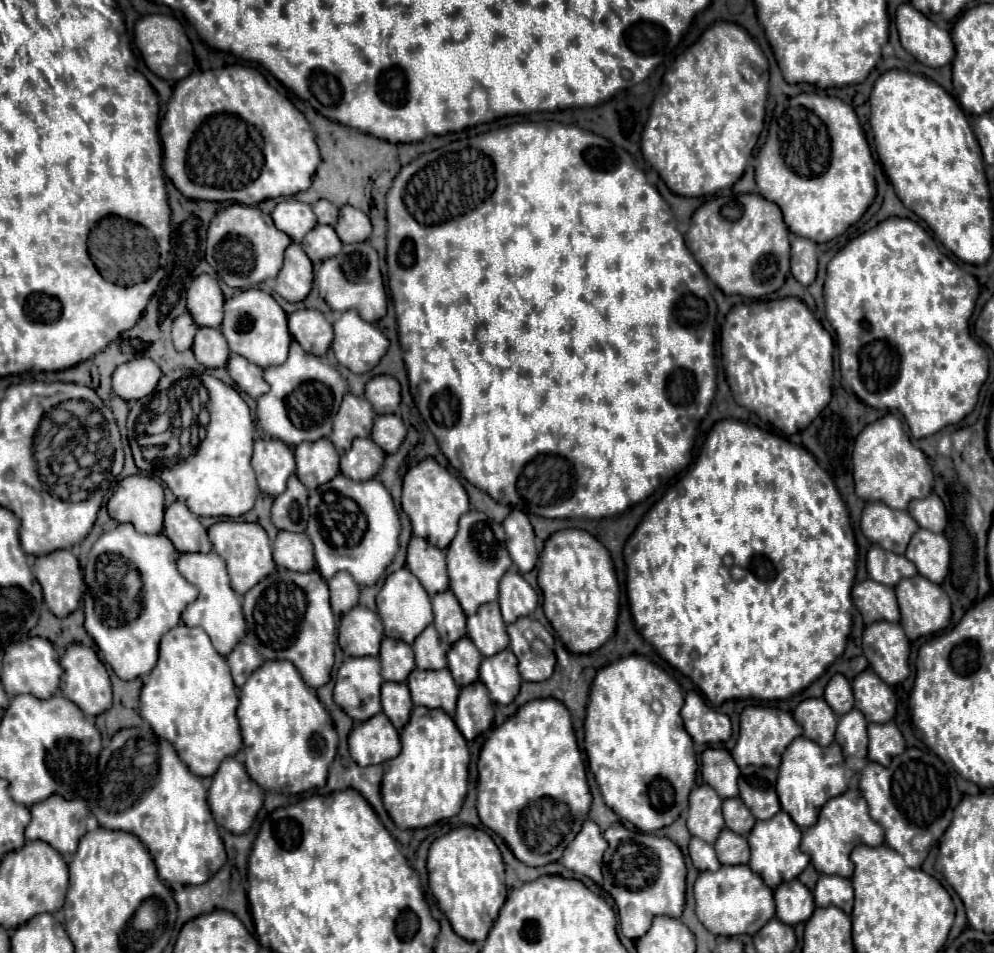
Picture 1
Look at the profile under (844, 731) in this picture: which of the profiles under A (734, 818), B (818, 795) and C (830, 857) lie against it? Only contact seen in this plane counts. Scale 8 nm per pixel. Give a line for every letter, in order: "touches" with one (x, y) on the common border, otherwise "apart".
A: apart
B: touches (841, 749)
C: apart

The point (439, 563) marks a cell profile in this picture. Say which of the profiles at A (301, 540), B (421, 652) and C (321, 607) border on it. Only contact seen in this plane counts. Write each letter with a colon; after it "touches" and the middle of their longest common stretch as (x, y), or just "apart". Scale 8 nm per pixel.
A: apart
B: apart
C: apart

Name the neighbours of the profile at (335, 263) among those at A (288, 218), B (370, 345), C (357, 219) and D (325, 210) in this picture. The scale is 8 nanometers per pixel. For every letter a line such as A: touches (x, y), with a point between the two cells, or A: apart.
A: apart
B: touches (358, 313)
C: touches (355, 242)
D: apart

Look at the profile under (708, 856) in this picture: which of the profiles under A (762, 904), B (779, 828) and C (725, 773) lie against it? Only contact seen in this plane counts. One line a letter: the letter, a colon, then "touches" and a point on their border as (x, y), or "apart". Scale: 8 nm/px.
A: touches (710, 870)
B: apart
C: apart

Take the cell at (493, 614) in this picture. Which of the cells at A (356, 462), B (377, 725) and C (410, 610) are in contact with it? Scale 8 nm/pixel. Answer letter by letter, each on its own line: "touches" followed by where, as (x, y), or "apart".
A: apart
B: apart
C: apart

